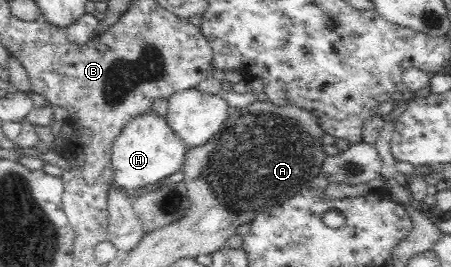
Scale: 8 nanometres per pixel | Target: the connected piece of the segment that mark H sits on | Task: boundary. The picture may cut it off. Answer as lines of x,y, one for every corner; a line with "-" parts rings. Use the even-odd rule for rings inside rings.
151,109
148,113
131,119
115,139
112,150
112,181
125,190
147,187
159,179
181,171
187,151
185,143
167,124
167,117
159,116

